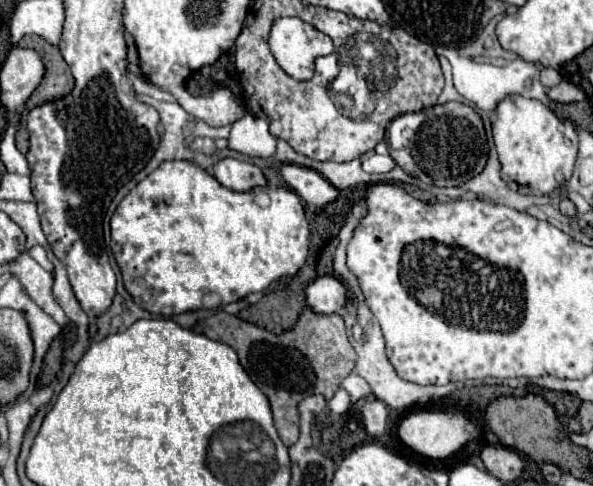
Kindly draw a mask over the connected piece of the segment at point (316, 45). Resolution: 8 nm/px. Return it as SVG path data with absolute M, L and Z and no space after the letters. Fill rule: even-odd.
M278 18L270 32L270 50L274 52L282 70L296 80L310 80L314 74L314 62L320 56L326 56L334 50L334 44L328 36L312 28L310 24L302 22L300 18Z

